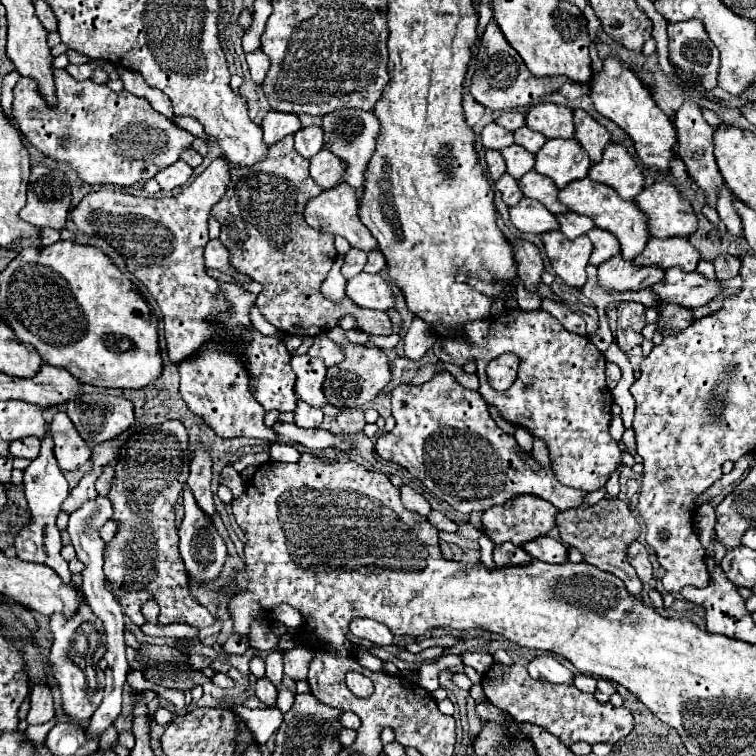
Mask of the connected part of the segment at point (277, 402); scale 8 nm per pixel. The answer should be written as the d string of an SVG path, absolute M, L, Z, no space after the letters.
M255 328L253 330L253 342L247 346L247 350L243 352L245 354L245 360L247 360L247 366L249 366L249 374L251 374L251 388L253 388L253 396L261 402L265 411L279 410L279 412L293 412L295 410L295 402L297 402L297 396L295 396L295 374L289 366L289 352L285 348L283 342L279 342L277 338L267 338L267 336L261 336Z

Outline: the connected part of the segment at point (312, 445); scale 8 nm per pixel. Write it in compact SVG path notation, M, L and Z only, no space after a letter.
M275 422L273 424L273 432L281 438L289 438L291 442L297 442L297 444L303 444L307 450L323 450L323 448L329 448L329 446L335 446L335 448L351 448L351 444L347 440L341 440L341 438L335 438L333 434L329 434L327 430L321 430L321 428L301 428L297 424L287 424L287 422Z

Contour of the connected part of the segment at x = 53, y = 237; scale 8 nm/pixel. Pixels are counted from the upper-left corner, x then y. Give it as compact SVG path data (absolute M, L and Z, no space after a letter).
M43 228L41 236L37 240L41 242L41 246L51 246L51 244L55 244L55 242L61 240L61 232L57 232L53 228Z

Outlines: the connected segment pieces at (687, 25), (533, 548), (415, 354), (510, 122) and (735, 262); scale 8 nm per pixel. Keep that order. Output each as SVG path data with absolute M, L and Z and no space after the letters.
M685 20L667 26L669 60L677 70L701 74L701 84L711 90L717 86L719 50L709 40L701 20Z
M541 536L541 538L535 538L533 542L525 542L523 548L533 558L549 564L567 562L567 548L559 540L553 540L551 536Z
M415 318L403 338L405 342L405 356L411 360L419 360L427 350L433 348L435 344L435 330L427 326L423 320Z
M503 112L501 116L495 118L495 124L503 126L503 128L507 128L511 132L515 132L517 128L521 128L525 124L525 116L521 112Z
M721 254L713 260L713 266L715 266L715 272L717 272L717 280L725 282L725 280L731 280L739 274L739 268L741 268L741 262L739 258L735 256L729 256L729 254Z

